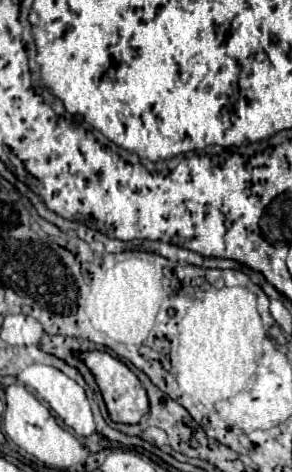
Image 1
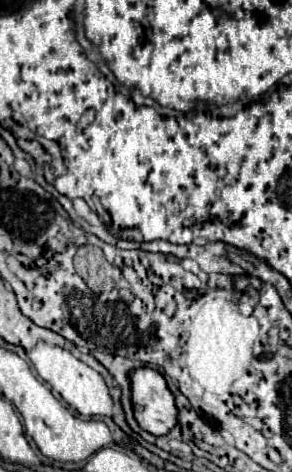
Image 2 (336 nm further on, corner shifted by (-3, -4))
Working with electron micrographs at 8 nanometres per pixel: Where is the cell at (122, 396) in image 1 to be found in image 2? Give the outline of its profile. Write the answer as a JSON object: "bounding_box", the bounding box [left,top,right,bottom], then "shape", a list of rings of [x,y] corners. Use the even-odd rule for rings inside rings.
{"bounding_box":[131,367,177,435],"shape":[[[151,367],[135,371],[131,375],[131,399],[135,419],[151,435],[167,435],[177,425],[175,397],[159,371]]]}

